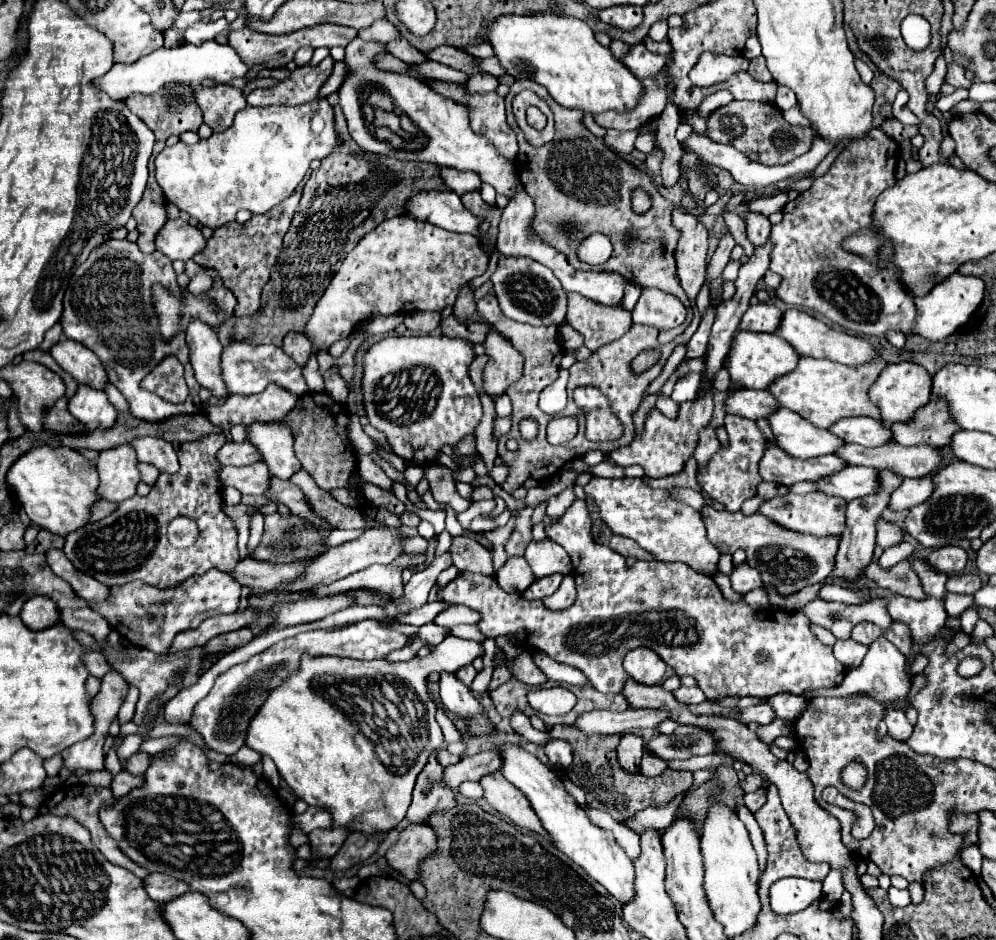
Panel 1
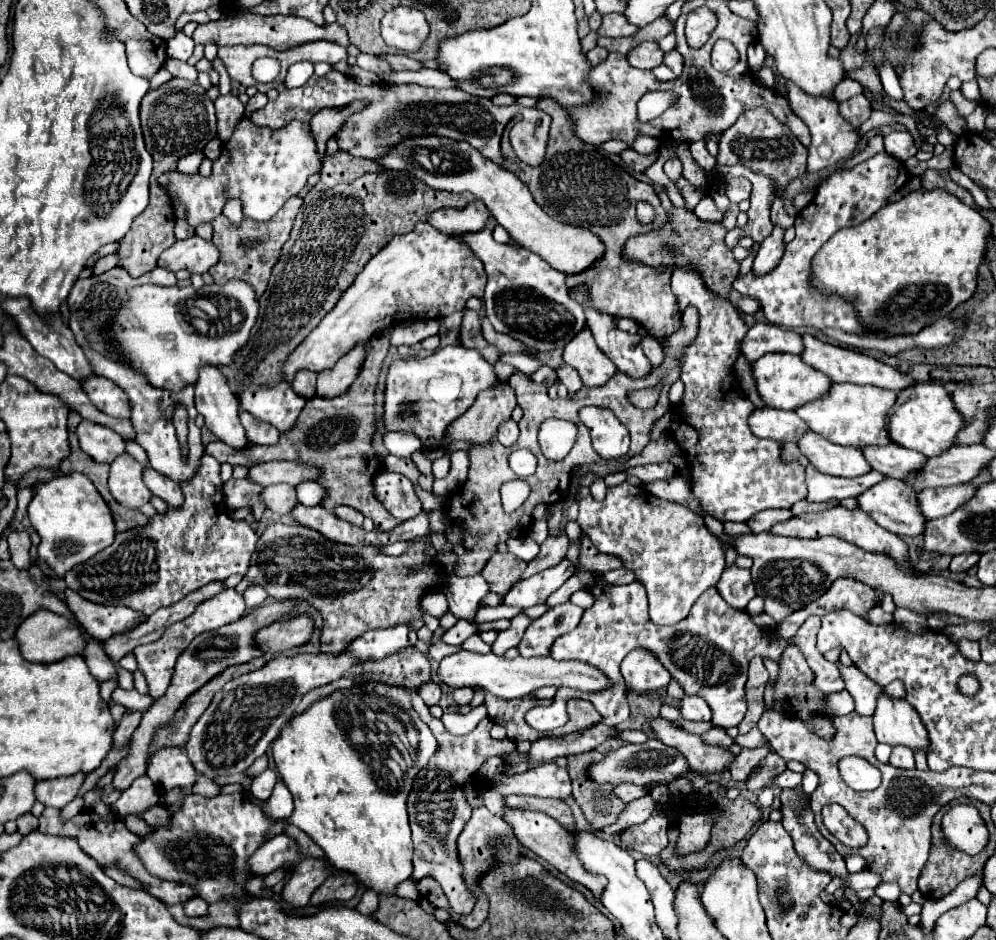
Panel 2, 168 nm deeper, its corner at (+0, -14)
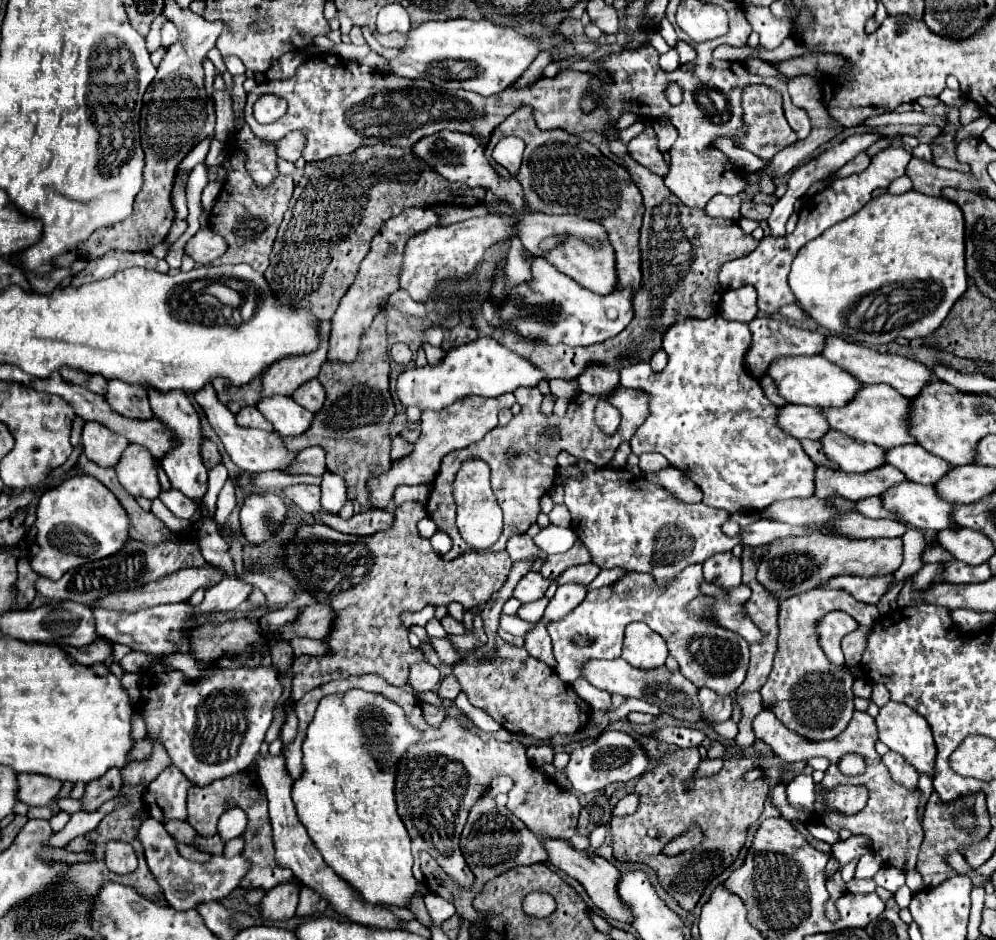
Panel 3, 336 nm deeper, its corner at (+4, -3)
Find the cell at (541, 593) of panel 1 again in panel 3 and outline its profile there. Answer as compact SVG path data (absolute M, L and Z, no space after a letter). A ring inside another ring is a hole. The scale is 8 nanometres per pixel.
M586 563L586 565L574 565L568 567L558 579L558 585L566 585L566 583L580 583L580 585L588 585L596 575L600 573L600 567L596 567L594 563Z

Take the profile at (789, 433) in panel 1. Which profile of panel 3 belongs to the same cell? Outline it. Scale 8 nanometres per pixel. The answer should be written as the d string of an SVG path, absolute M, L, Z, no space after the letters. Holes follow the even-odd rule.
M830 429L822 439L824 455L846 473L866 473L884 465L884 449L872 443L860 443L836 429Z

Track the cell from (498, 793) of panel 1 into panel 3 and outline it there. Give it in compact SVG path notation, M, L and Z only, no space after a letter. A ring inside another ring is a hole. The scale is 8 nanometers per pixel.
M540 837L540 843L544 845L546 853L548 853L548 861L566 871L570 877L574 877L576 881L580 881L586 889L586 893L590 895L592 903L602 909L608 917L614 917L622 923L630 923L630 915L628 915L628 909L620 903L620 899L616 899L616 875L618 875L618 869L604 857L596 855L596 853L588 853L588 849L582 849L582 851L576 851L566 839L542 839Z

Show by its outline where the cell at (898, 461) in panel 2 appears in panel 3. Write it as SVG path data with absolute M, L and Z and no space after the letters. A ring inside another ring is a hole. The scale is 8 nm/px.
M918 443L886 449L884 459L886 463L900 469L908 481L922 485L934 485L950 469L950 465L944 459L928 453Z

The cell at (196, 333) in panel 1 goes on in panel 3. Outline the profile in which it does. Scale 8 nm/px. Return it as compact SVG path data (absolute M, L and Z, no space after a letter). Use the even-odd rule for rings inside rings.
M206 383L200 391L194 393L196 403L204 409L212 429L216 431L216 435L220 437L220 441L224 443L226 453L230 455L230 459L244 471L280 471L286 469L292 461L294 461L294 453L288 453L288 449L282 445L282 441L270 433L270 431L262 431L262 429L252 429L252 427L240 427L236 423L236 415L232 411L228 411L228 407L224 407L224 403L220 403L212 383Z

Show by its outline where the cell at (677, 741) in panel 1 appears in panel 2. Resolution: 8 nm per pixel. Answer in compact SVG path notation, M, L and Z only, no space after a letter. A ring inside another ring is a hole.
M652 738L644 744L624 744L616 750L608 750L604 758L592 766L588 766L588 778L592 778L596 784L648 784L648 782L672 782L674 778L680 778L688 772L686 758L676 752L674 748L662 744L660 740Z

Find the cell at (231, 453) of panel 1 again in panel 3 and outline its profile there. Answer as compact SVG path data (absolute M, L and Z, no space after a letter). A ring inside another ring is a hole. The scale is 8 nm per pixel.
M312 447L312 449L304 449L296 455L296 463L292 463L292 467L288 467L288 475L322 475L326 471L326 463L324 463L324 449L320 447Z

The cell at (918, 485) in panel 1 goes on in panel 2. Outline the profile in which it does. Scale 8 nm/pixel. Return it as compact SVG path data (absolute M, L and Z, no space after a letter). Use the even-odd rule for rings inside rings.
M956 484L950 488L926 488L918 494L920 510L928 520L942 518L952 514L952 510L956 510L964 502L968 502L972 494L976 494L976 486L972 484Z

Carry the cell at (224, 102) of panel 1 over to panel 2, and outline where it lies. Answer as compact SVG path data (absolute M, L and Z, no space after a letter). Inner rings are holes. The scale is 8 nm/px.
M228 94L228 96L220 96L216 102L216 116L218 116L218 138L220 140L228 140L234 132L234 126L242 120L242 114L244 114L244 106L242 102Z

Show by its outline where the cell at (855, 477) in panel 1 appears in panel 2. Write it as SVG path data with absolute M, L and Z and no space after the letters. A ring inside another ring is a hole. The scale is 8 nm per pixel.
M886 478L884 482L872 486L862 496L858 496L858 502L860 502L860 508L870 518L874 518L880 526L884 526L886 530L890 530L898 536L920 536L920 534L924 534L926 518L924 518L924 514L920 514L920 508L918 508L918 492L900 480Z

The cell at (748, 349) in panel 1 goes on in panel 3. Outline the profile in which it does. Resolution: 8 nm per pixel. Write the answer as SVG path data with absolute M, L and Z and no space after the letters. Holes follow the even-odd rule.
M810 355L810 357L776 357L770 367L768 375L774 379L778 393L788 403L798 405L810 405L810 407L830 407L830 405L844 405L858 389L860 381L846 373L844 369L836 367L822 355Z

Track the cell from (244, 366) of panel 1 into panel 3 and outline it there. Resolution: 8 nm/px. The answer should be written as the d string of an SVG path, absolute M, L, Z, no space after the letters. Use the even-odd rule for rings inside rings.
M272 395L258 399L256 409L274 425L274 429L282 435L296 437L308 429L308 421L312 413L300 407L292 397L286 395Z

